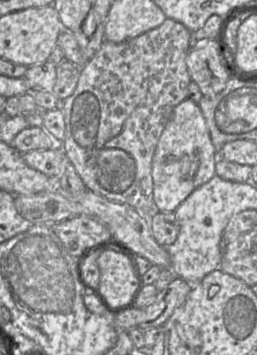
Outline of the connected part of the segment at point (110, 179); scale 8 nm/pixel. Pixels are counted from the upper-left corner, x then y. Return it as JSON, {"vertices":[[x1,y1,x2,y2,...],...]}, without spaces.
{"vertices":[[166,18,159,27,122,43,113,43,105,40,96,54,80,68,79,80,73,94,61,102,60,108,64,114,65,120,65,137,62,143,57,143,57,145,62,147,87,190,99,194,110,201,128,204,138,212,143,213,148,219,150,216,160,212,156,208,153,200,153,156,160,136,174,108,188,98,188,85,192,81,186,64,186,57,190,51,190,36,191,32,183,24,173,19]]}

